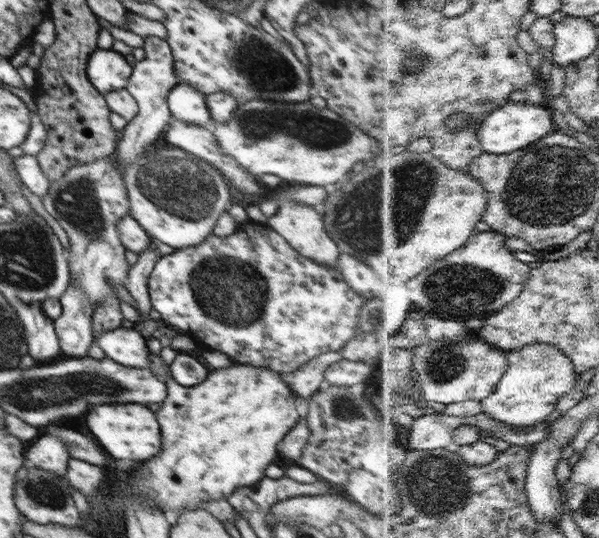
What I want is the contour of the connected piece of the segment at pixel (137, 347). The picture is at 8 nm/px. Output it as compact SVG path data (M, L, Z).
M118 327L95 336L96 344L105 352L105 356L123 364L139 369L150 369L150 354L147 349L146 339L138 333L136 328Z

